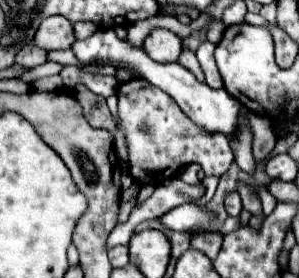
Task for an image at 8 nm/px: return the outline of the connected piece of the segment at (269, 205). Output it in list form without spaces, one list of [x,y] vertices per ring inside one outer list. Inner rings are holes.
[[[261,187],[261,189],[257,189],[257,191],[259,191],[259,195],[261,195],[261,201],[263,201],[263,213],[265,213],[265,215],[269,215],[269,213],[275,209],[275,205],[277,205],[277,199],[273,199],[273,195],[269,195],[267,187]]]

